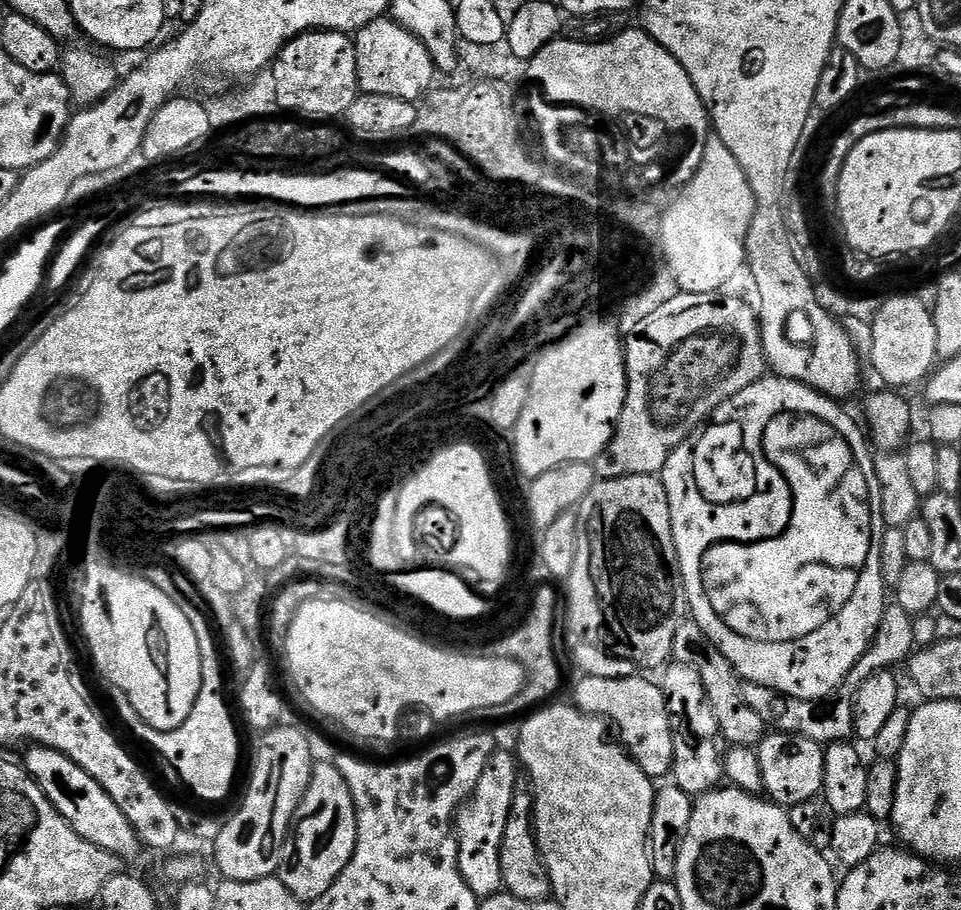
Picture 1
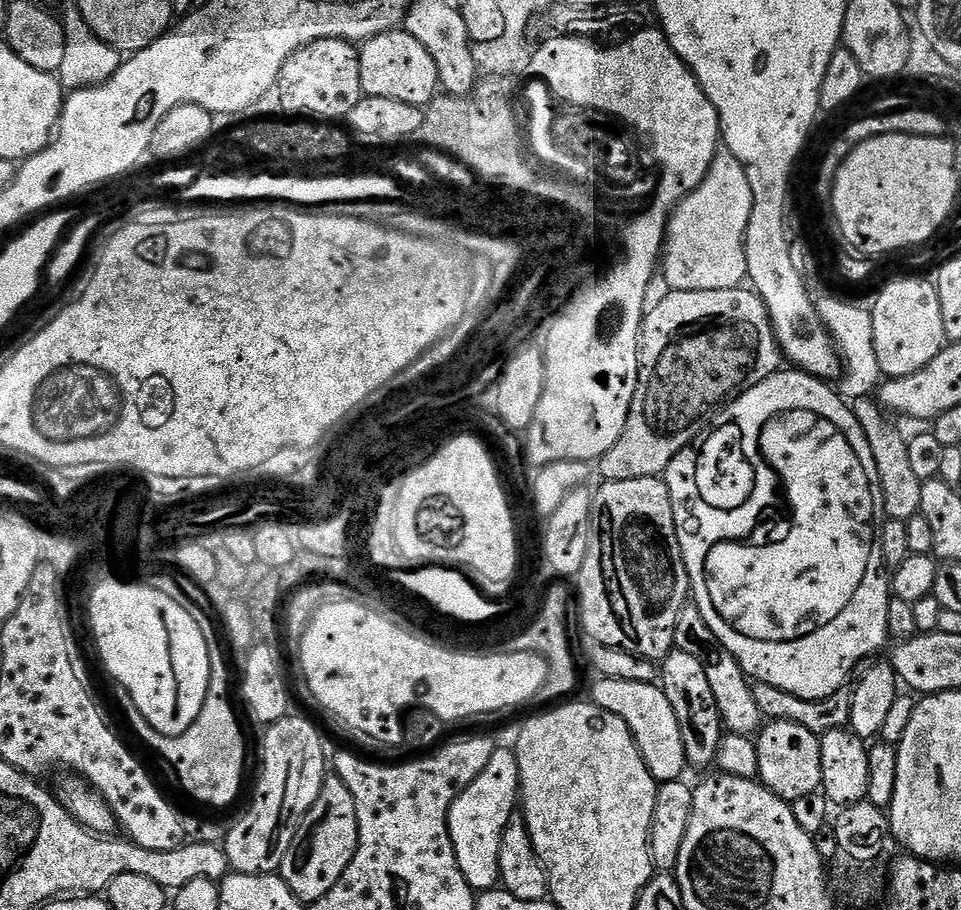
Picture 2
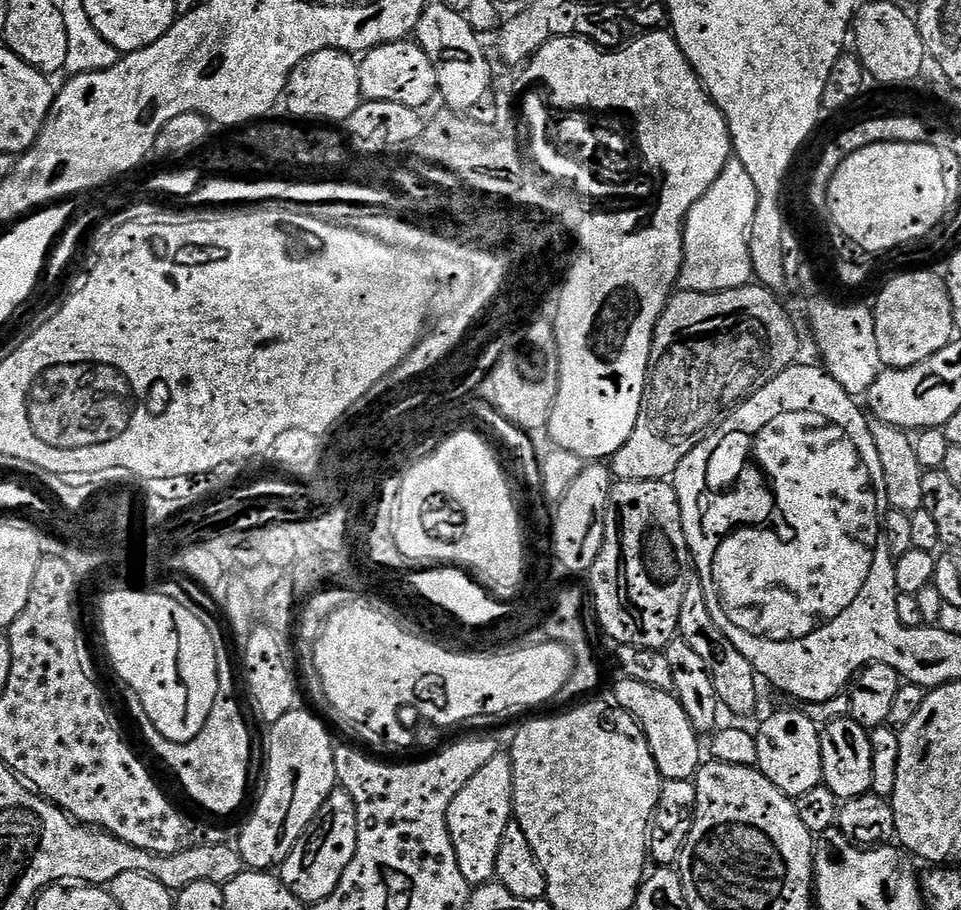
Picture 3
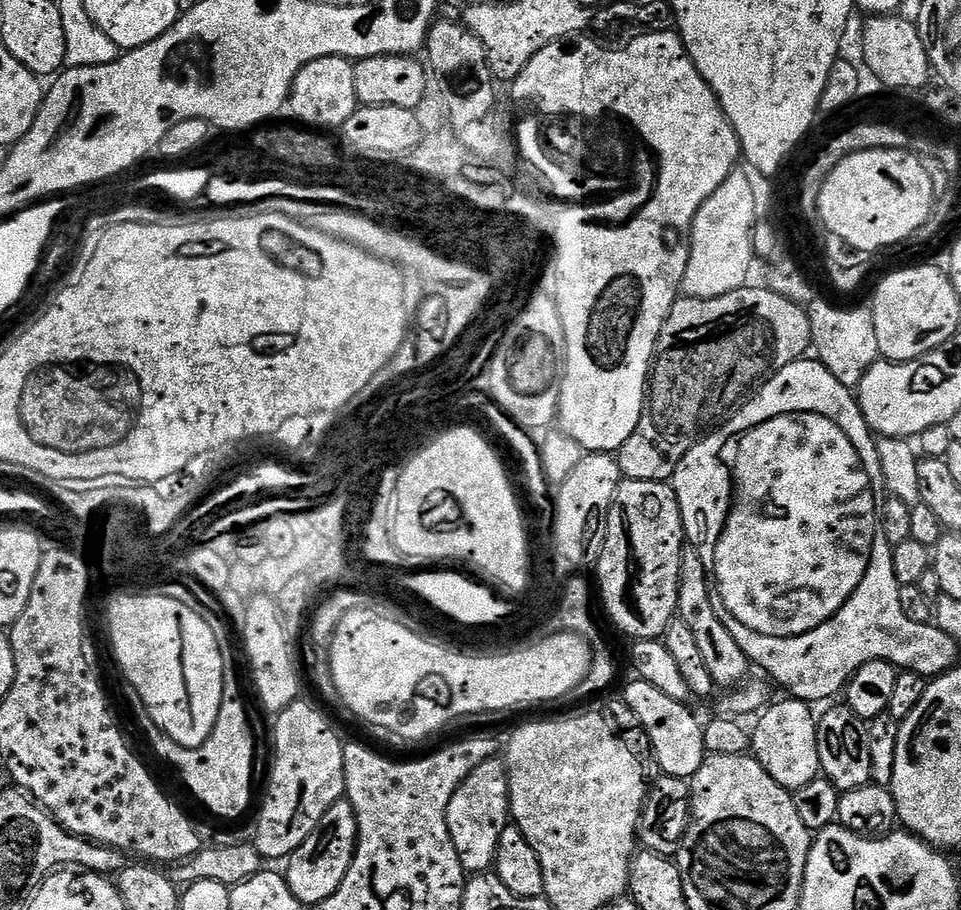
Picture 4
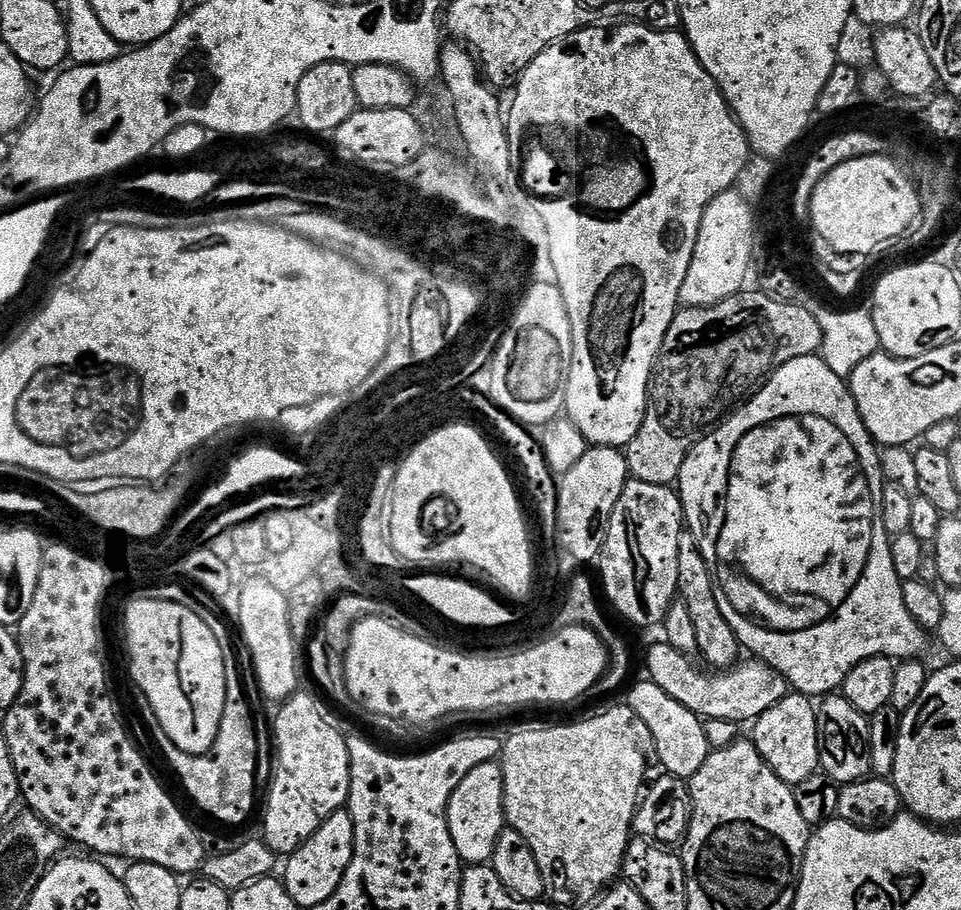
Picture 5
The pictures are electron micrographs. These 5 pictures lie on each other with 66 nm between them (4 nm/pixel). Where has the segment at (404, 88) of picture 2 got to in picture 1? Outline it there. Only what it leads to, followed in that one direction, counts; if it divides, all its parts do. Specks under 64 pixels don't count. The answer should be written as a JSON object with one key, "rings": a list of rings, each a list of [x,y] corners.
{"rings":[[[381,18],[361,28],[354,39],[361,93],[386,94],[390,98],[420,102],[432,91],[432,79],[438,75],[436,63],[426,46],[409,28],[391,18]]]}

